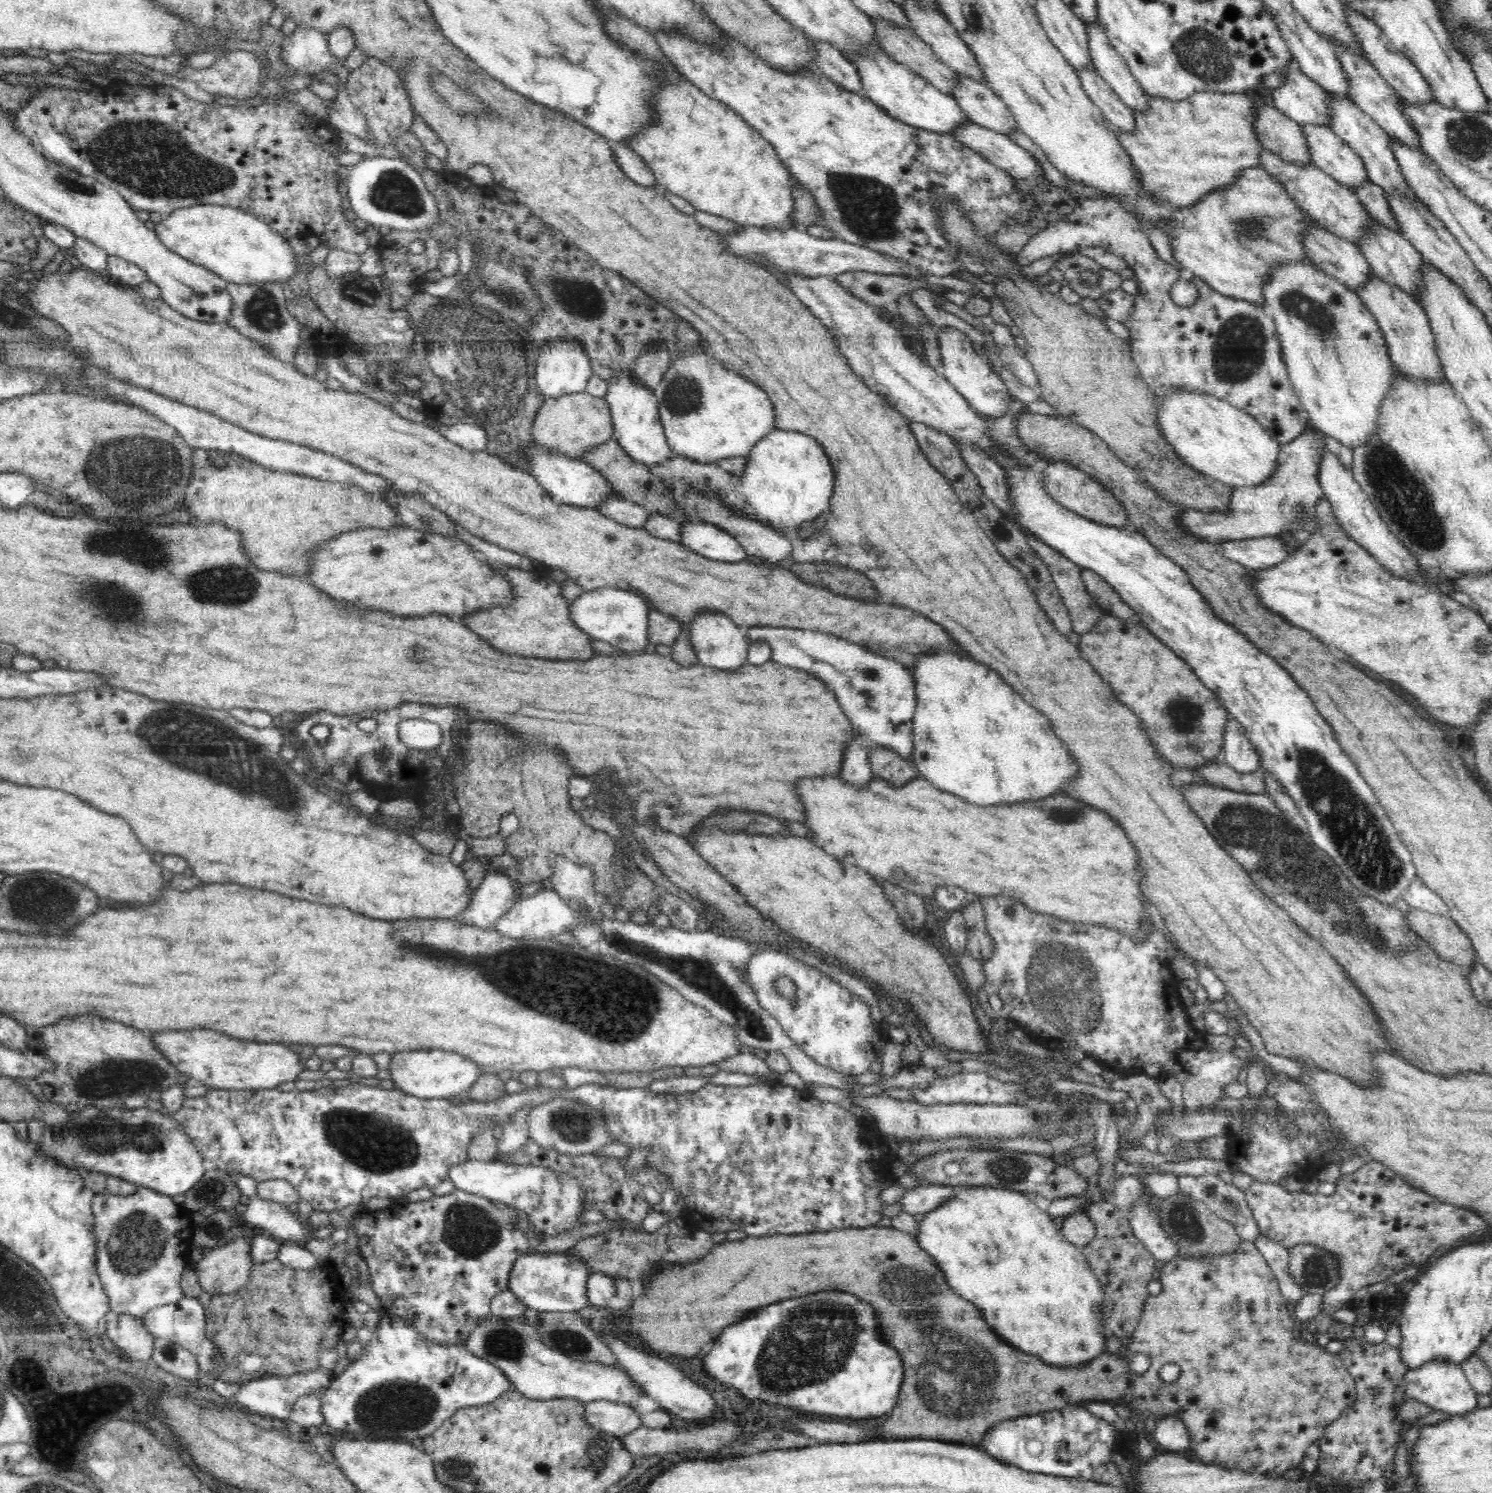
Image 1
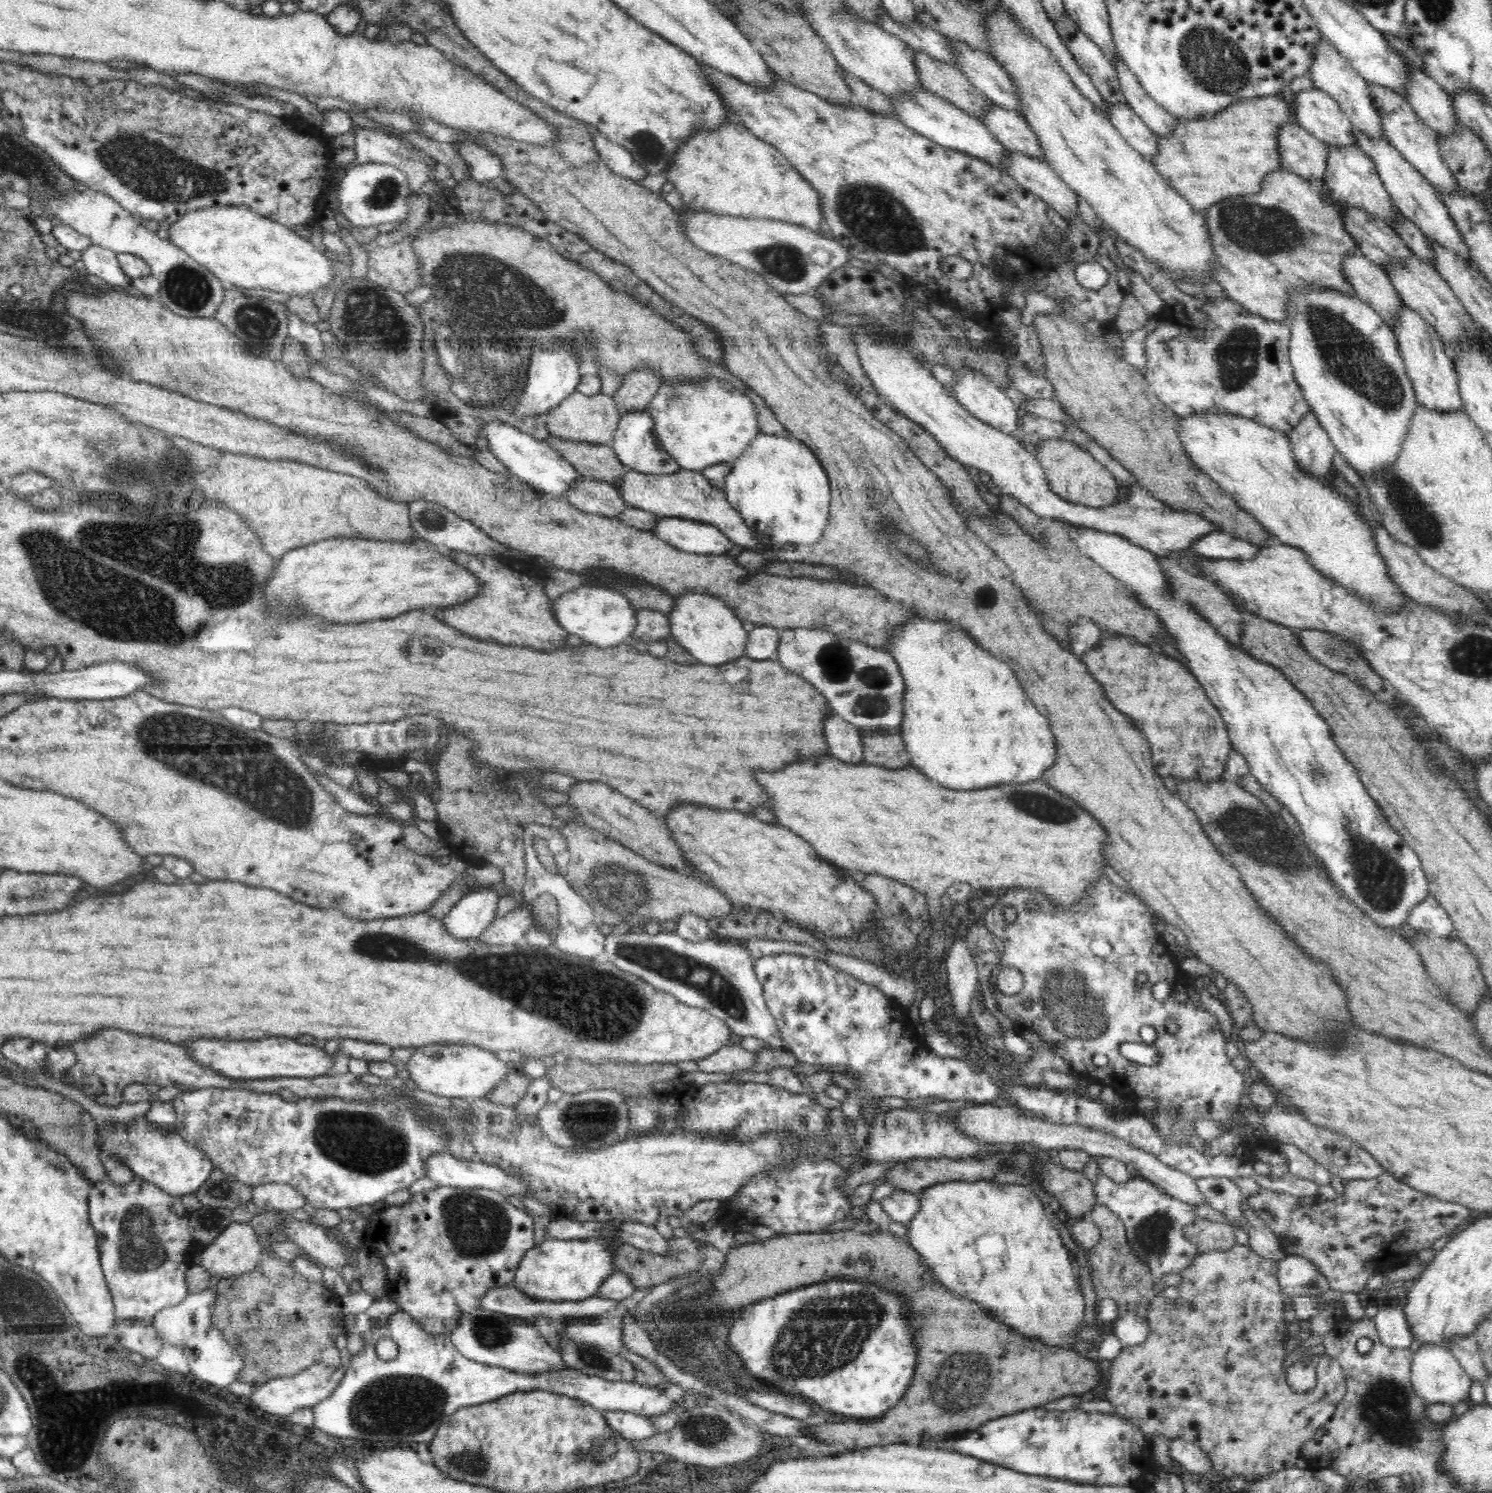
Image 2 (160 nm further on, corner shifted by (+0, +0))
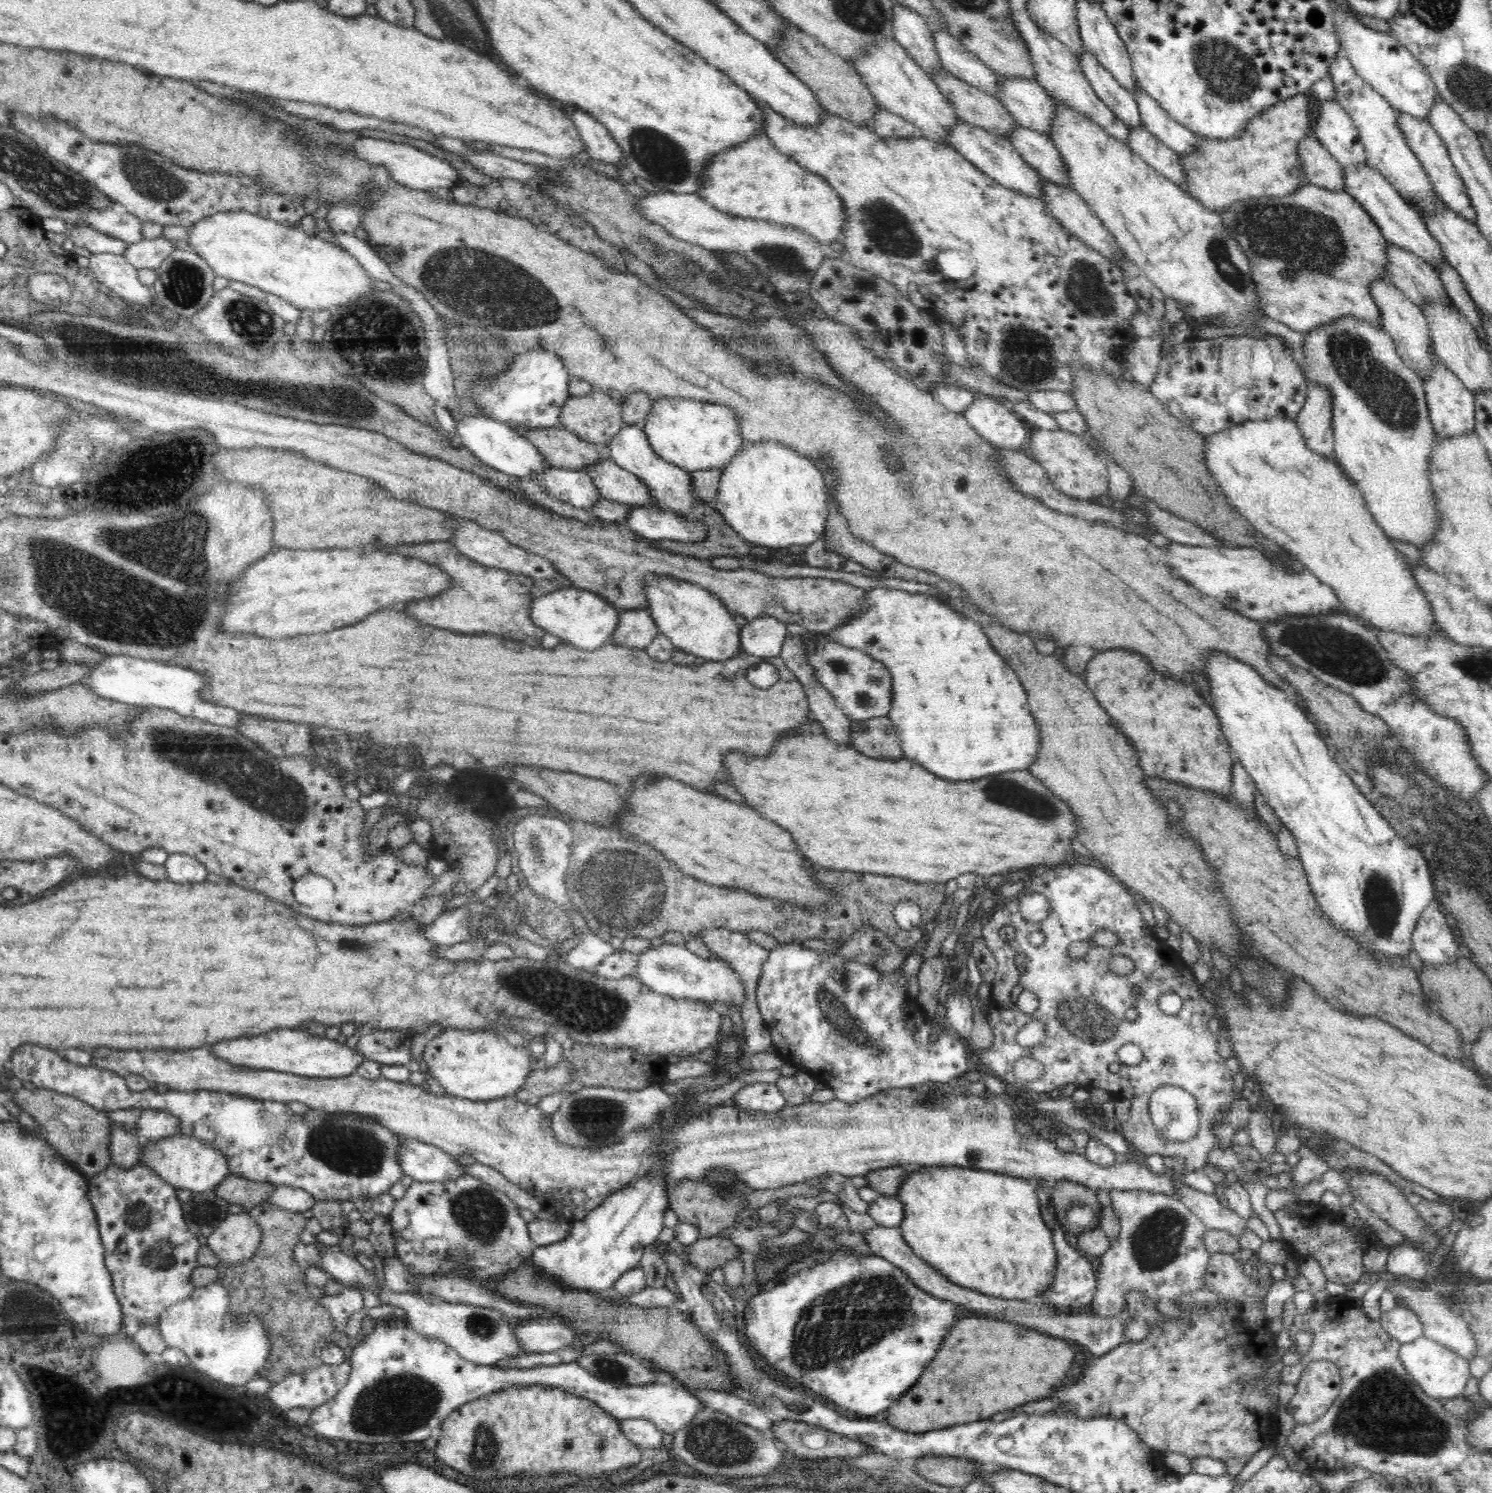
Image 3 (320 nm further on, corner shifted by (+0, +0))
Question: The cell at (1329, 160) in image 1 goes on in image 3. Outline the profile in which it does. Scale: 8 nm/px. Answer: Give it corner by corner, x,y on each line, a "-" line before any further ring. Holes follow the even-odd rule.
1369,164
1346,166
1344,168
1344,186
1345,191
1360,203
1363,210
1366,210
1366,213
1373,219
1387,242
1417,254
1422,261
1426,262
1426,265
1430,265
1432,268
1438,269
1443,266
1444,262
1447,262
1442,253
1442,247
1428,231
1421,214
1404,201
1392,183
1388,182
1388,179
1374,170
1372,166

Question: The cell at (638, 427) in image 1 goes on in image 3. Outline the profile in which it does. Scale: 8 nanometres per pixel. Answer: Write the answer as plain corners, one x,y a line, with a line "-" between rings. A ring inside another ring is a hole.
644,421
622,427
609,442
610,458
618,465
636,475
650,490
654,506
681,514
684,518
697,518
698,500
693,492
691,474
688,470
666,462
660,458
650,446
644,430

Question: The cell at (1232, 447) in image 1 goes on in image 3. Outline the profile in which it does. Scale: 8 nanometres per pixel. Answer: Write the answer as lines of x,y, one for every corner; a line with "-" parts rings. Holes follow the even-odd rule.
1276,417
1268,420
1243,421
1238,426
1230,427
1230,430
1222,430
1216,432
1212,436
1204,437
1204,456
1210,474
1217,480
1219,488
1227,496
1229,503
1239,511
1239,513
1266,538
1277,542
1289,554
1293,554
1308,570
1314,573
1324,584
1331,586
1340,601
1340,604
1348,610
1362,618
1379,630
1386,632
1397,632
1406,636
1434,636
1440,629
1434,620
1434,613
1430,610
1430,602
1426,599
1426,595
1422,593
1420,585
1412,575
1410,564
1406,562
1402,553
1400,553
1385,534
1383,528
1375,522
1372,513
1366,507
1366,501
1363,499
1363,492
1358,485
1352,484
1352,481
1343,473
1342,469
1336,465
1336,459
1325,457
1318,453
1314,453
1308,445
1306,439
1302,437
1298,423
1295,418

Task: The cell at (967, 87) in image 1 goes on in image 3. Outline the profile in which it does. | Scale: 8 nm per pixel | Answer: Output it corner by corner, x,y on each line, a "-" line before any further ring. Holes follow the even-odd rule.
1020,124
1010,132
1010,142
1020,157
1043,178
1054,184
1070,185
1068,169
1054,141
1046,134
1026,128

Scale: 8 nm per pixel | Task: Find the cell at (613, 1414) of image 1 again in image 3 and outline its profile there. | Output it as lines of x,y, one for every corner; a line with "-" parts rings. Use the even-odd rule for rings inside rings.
626,1418
619,1420
624,1437
640,1447
640,1451
648,1448
660,1448
665,1432
660,1430
652,1421
645,1418

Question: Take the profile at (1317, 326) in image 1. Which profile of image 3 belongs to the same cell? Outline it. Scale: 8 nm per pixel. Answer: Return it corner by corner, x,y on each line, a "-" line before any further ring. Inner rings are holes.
1342,316
1340,320
1332,322
1332,324
1324,324
1320,328
1314,328
1314,331
1305,334
1305,343
1299,349
1297,357
1301,359
1304,367
1304,378
1312,383
1324,385
1330,393
1332,393
1332,430
1334,433
1334,459
1339,464
1339,467
1344,471
1344,474
1358,485
1358,488
1363,492
1363,499
1366,501
1366,507
1375,522
1383,528
1383,531
1390,539
1402,540
1408,544
1414,544
1418,549
1420,546
1426,546
1432,542
1434,534
1438,532
1438,520
1440,520
1440,509
1436,505
1436,497
1434,497
1434,489
1430,485
1431,475
1428,471
1430,468
1430,454
1432,454
1432,446
1434,446
1434,427
1430,420
1428,412
1428,401
1424,392
1424,380
1414,372
1397,353
1394,341
1386,333
1382,325
1372,326
1367,322
1362,322
1353,318
1353,316

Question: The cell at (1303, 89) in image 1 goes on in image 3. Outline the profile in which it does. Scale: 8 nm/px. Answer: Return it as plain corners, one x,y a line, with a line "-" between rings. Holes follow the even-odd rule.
1314,99
1312,135
1346,168
1367,164
1365,146
1350,115
1334,100

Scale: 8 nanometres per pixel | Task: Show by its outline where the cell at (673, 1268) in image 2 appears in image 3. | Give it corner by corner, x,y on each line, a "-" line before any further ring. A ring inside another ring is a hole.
710,1237
685,1245
689,1263
705,1271
722,1268
728,1260
739,1260
740,1249
729,1238

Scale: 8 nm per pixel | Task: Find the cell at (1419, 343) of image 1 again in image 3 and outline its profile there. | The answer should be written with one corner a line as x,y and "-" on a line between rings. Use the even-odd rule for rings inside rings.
1434,354
1432,358
1432,370
1428,378
1424,380
1424,392
1428,401
1428,412
1432,426
1442,438
1452,438
1460,434
1468,434
1475,430
1474,422
1474,393
1465,387
1465,384

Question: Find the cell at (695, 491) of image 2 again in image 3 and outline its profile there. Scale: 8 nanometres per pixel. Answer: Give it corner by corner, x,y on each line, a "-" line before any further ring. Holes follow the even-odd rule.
612,459
584,468
596,485
599,496
627,505
654,506
651,490
636,475
618,466

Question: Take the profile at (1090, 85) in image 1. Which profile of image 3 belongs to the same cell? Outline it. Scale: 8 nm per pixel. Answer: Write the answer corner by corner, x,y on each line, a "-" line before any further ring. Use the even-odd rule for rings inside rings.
1144,125
1130,128
1128,146
1138,153
1152,168
1178,186
1186,184
1186,171
1178,153
1155,137

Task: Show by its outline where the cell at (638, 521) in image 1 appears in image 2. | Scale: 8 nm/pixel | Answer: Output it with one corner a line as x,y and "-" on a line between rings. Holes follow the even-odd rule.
580,478
578,482
573,484
573,487
567,488
564,497
572,506
576,506
582,511
597,515
604,515
607,517
615,517
626,507
632,507
622,500
619,490
612,486
612,484
604,481
598,481
594,478

